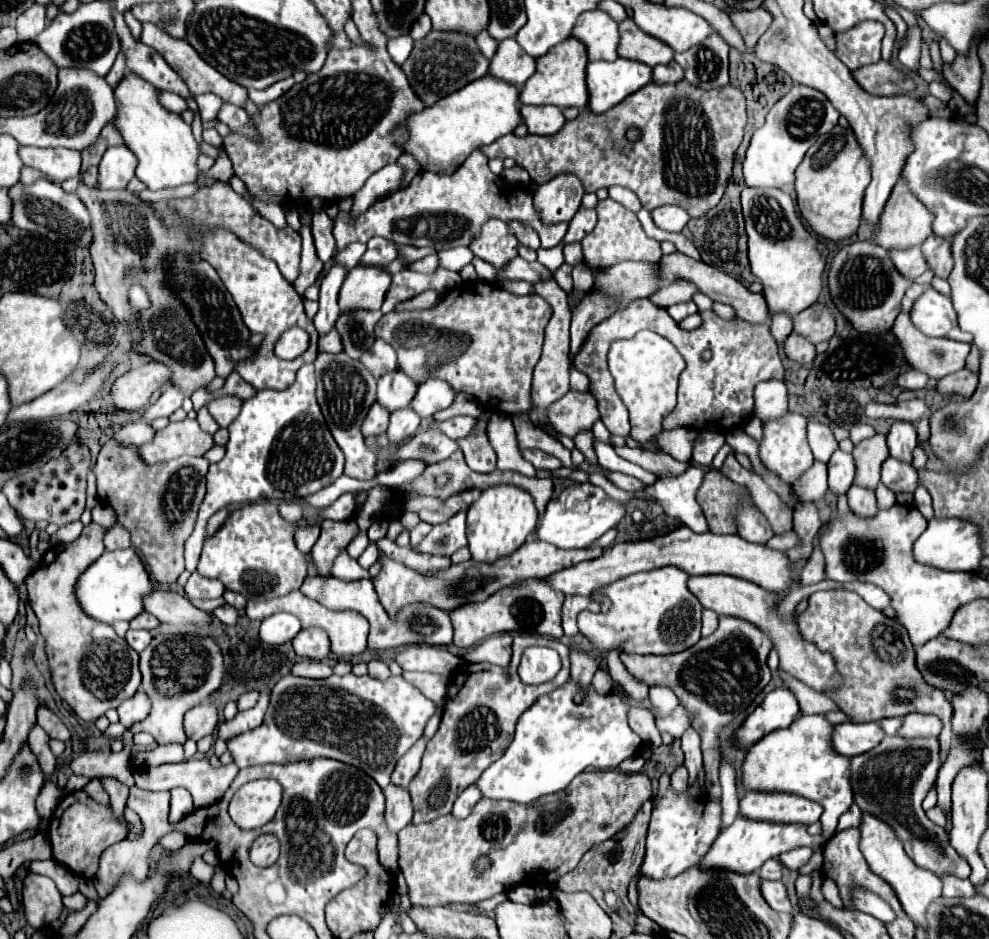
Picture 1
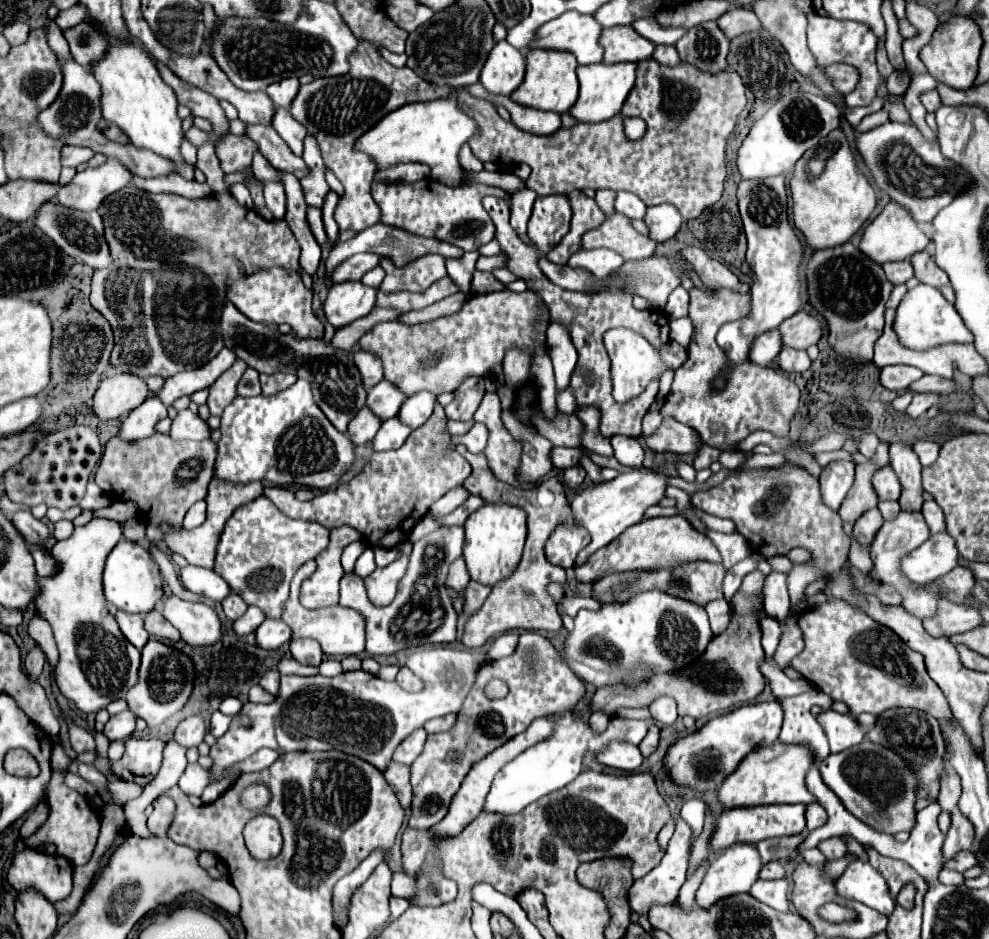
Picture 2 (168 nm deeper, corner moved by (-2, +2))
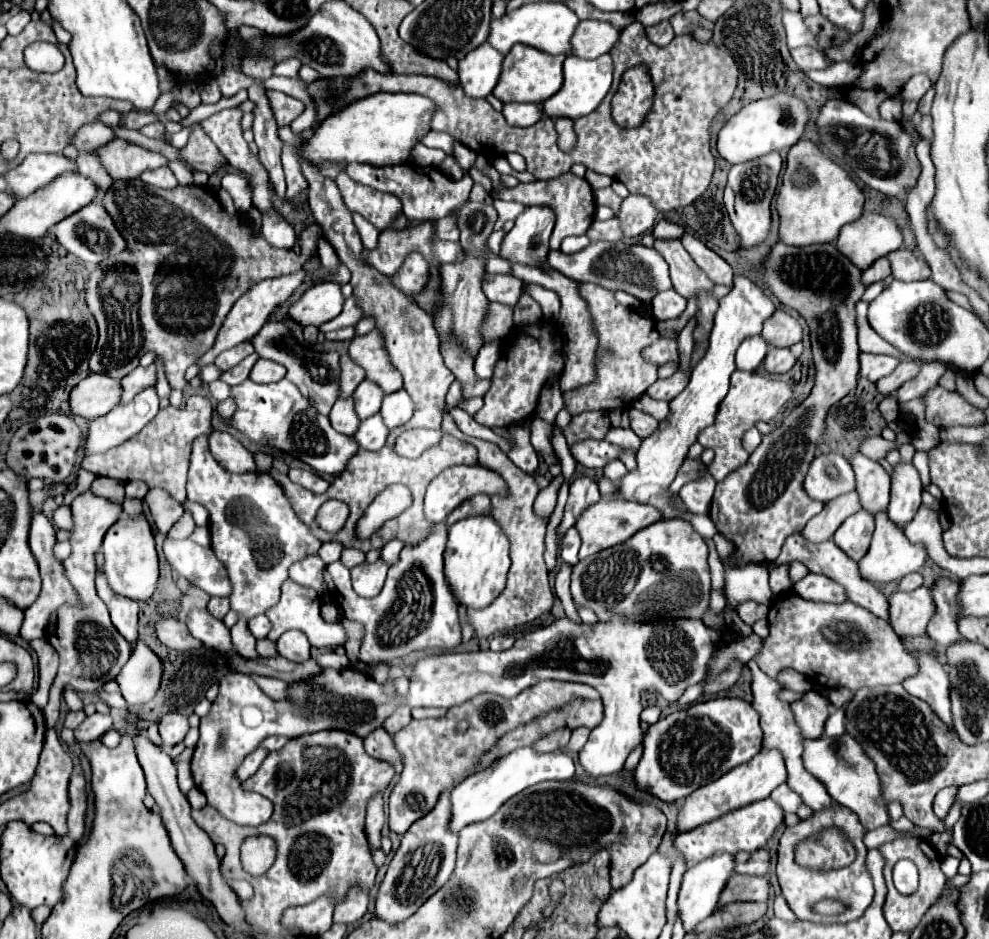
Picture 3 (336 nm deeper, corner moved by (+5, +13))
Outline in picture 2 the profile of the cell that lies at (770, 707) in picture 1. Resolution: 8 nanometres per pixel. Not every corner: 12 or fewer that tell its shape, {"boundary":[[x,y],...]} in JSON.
{"boundary":[[778,701],[744,705],[662,757],[678,787],[714,791],[778,739]]}

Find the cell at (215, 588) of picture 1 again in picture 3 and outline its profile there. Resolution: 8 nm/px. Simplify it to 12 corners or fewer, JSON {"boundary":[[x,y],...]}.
{"boundary":[[165,540],[171,568],[209,596],[231,594],[211,548]]}

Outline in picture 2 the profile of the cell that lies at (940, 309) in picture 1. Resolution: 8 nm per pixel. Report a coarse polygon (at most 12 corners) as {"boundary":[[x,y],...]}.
{"boundary":[[930,285],[896,307],[892,327],[916,351],[972,343],[962,317]]}

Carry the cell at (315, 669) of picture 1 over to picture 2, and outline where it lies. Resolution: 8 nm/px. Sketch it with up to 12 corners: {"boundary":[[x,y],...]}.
{"boundary":[[282,657],[282,675],[316,675],[316,667],[300,665],[292,657]]}

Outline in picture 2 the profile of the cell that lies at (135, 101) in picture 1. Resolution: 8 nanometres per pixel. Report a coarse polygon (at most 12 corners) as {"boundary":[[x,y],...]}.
{"boundary":[[138,41],[90,65],[102,117],[178,165],[176,95]]}

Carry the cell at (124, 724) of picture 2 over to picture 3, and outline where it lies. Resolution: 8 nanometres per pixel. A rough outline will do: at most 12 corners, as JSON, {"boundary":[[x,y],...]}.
{"boundary":[[111,714],[85,718],[77,742],[99,740],[113,724]]}

